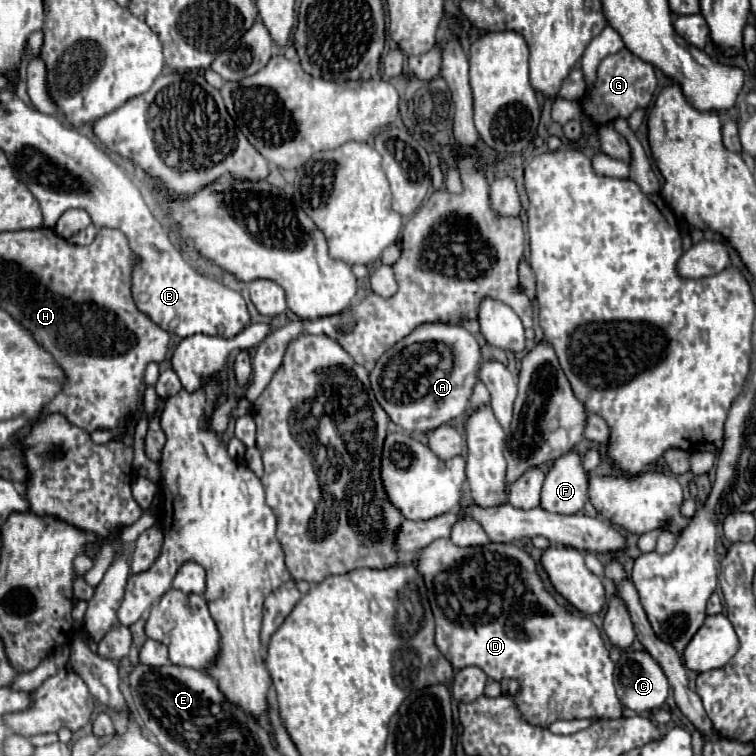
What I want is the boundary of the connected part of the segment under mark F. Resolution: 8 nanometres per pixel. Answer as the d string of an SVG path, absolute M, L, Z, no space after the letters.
M570 451L552 463L542 487L540 507L550 513L574 515L584 507L586 499L588 491L582 455Z

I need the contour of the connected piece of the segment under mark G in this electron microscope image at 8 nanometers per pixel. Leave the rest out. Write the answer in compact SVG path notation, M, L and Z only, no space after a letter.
M622 49L602 59L602 63L598 65L598 81L588 93L588 97L584 97L580 103L582 103L582 109L590 115L594 125L604 125L618 117L628 119L630 113L638 107L648 107L654 97L654 91L656 91L654 67L642 61L640 57L632 55L628 49Z

